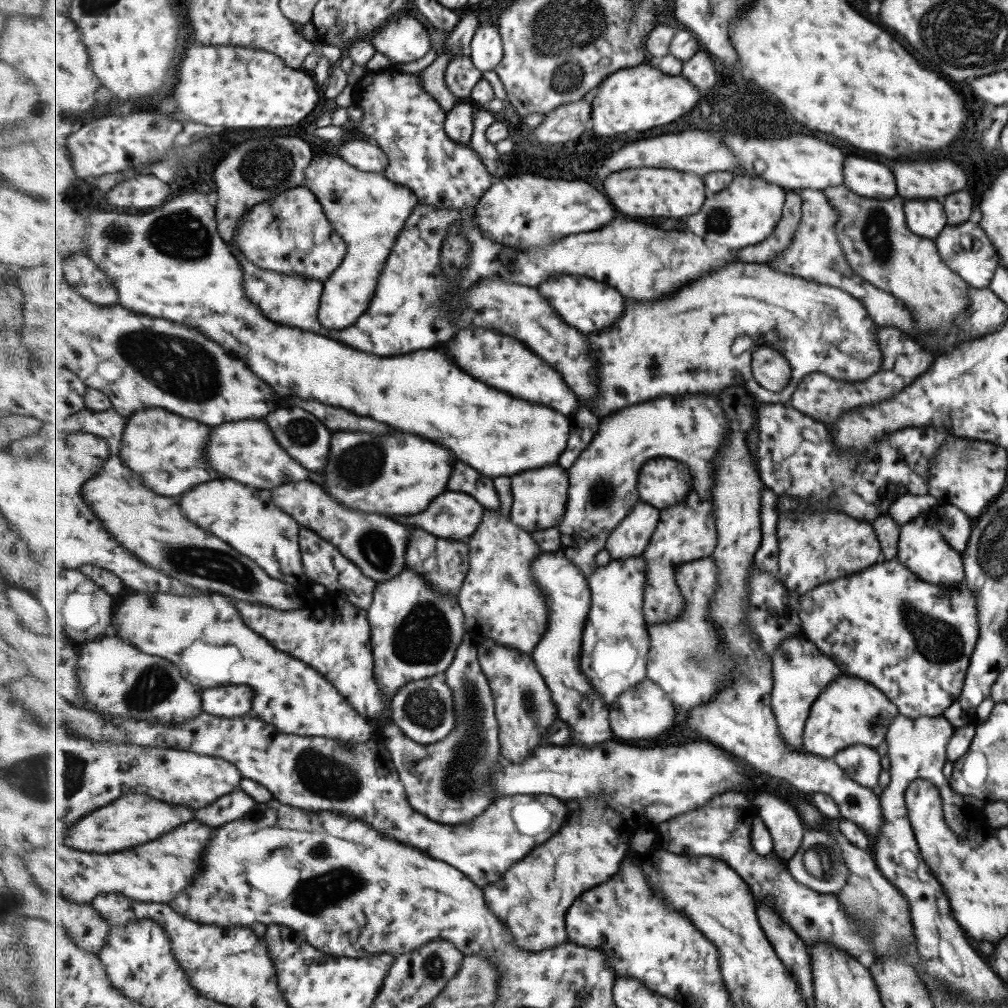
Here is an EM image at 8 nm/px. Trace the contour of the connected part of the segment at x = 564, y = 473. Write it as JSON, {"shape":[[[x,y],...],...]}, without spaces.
{"shape":[[[556,464],[518,474],[512,477],[512,492],[511,518],[525,530],[540,535],[545,529],[558,527],[565,516],[570,494],[568,470]]]}

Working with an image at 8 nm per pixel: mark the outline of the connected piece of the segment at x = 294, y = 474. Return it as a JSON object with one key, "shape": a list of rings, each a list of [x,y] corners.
{"shape":[[[241,420],[213,428],[209,444],[209,460],[223,476],[257,488],[277,488],[289,482],[311,480],[311,471],[289,456],[277,441],[272,427],[263,420]]]}

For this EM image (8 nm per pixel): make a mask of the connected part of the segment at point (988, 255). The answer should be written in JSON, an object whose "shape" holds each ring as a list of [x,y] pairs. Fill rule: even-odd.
{"shape":[[[975,211],[967,221],[959,223],[958,226],[945,226],[941,230],[941,234],[935,238],[935,248],[945,265],[959,275],[968,286],[983,288],[989,282],[991,272],[998,266],[998,258],[995,249],[991,247],[989,238],[985,238],[985,232],[980,230],[977,222],[979,222],[979,216]],[[983,270],[985,270],[985,274],[983,274]]]}

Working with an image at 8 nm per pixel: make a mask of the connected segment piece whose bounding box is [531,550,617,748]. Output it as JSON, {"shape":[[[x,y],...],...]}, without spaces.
{"shape":[[[563,550],[543,552],[532,565],[537,585],[544,590],[549,605],[549,628],[541,639],[541,646],[531,652],[532,658],[553,694],[553,703],[559,710],[560,719],[571,728],[573,744],[589,748],[616,740],[610,707],[601,693],[593,689],[587,675],[581,670],[583,660],[584,630],[592,612],[592,589],[585,573],[568,558]]]}

